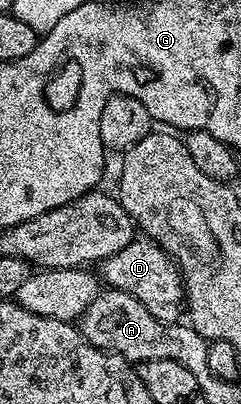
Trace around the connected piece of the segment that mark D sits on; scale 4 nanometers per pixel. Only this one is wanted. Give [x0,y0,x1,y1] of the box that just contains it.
[100,238,187,324]

